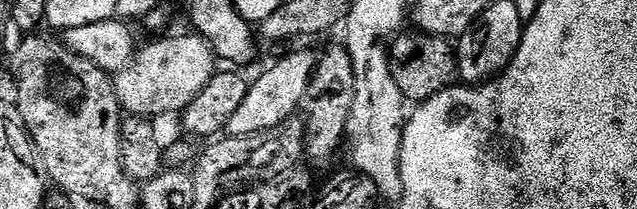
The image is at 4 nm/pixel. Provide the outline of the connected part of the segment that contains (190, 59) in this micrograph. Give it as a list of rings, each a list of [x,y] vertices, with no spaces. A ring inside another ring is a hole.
[[[194,32],[163,38],[136,49],[127,65],[114,75],[120,107],[131,116],[183,112],[217,73],[217,55],[206,40]]]

